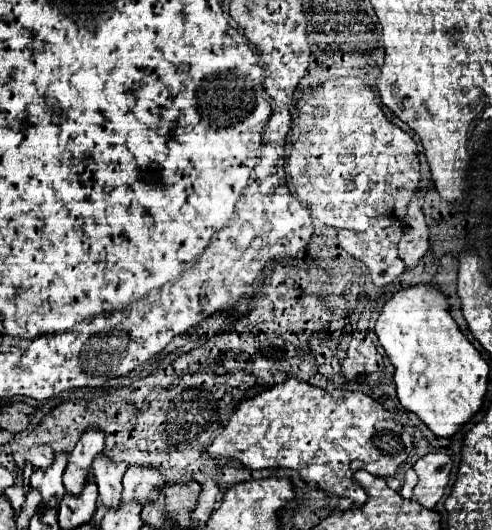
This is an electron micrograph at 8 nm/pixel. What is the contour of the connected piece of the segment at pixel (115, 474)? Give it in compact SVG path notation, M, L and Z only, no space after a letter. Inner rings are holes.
M105 456L93 462L91 478L99 486L99 500L105 508L117 508L121 504L121 478L125 470L125 462L111 462Z

